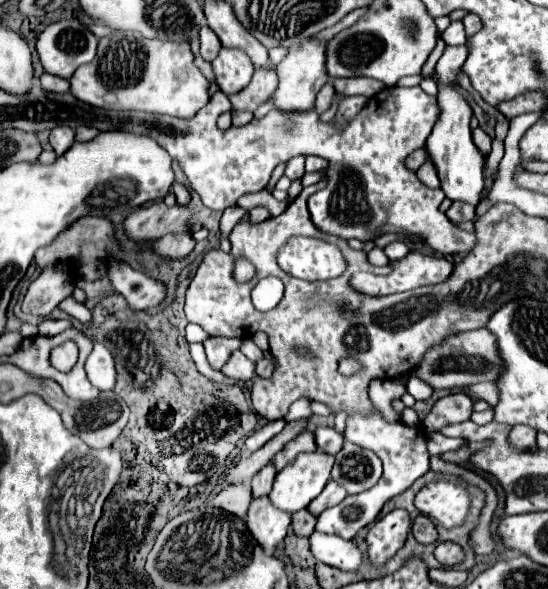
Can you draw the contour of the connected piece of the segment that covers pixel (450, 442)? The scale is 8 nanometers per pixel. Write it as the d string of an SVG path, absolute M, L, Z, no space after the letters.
M430 432L430 434L426 434L426 444L428 444L428 452L432 456L436 456L436 454L444 454L448 450L456 450L456 448L464 446L466 440L464 438L448 438L440 432Z

